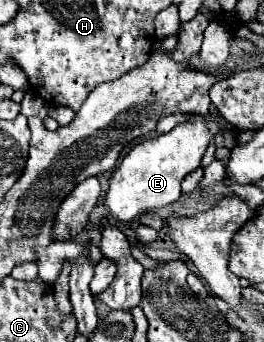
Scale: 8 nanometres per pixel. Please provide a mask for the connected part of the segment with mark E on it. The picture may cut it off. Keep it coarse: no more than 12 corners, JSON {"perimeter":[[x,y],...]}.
{"perimeter":[[189,115],[135,145],[105,207],[129,223],[181,197],[221,115]]}

